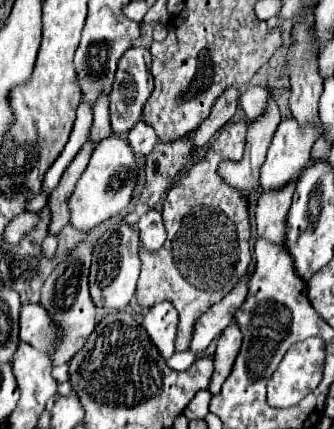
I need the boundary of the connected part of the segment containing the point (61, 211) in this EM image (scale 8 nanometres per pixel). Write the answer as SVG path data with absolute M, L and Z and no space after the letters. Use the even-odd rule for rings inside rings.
M88 133L82 149L76 153L74 161L68 165L68 169L64 171L60 183L56 185L56 189L52 191L50 195L50 209L52 209L52 223L50 223L50 233L60 233L62 227L70 221L70 207L68 207L68 201L70 201L70 195L74 191L74 185L76 181L80 179L80 173L86 169L88 165L88 159L92 155L92 149L94 149L94 141Z

